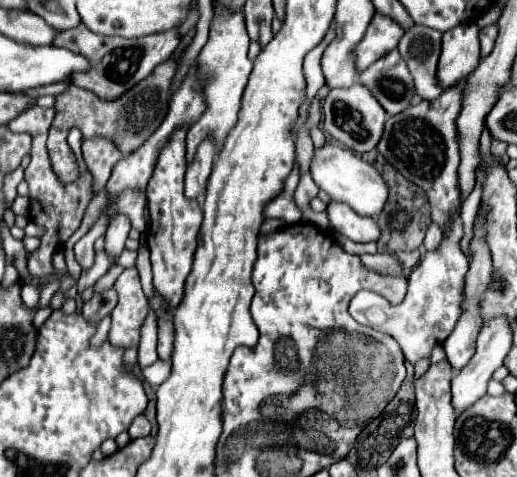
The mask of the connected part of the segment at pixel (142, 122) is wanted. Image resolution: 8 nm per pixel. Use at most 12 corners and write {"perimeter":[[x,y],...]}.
{"perimeter":[[182,53],[114,101],[72,83],[56,95],[46,145],[63,183],[79,175],[66,141],[112,139],[122,155],[160,127]]}

